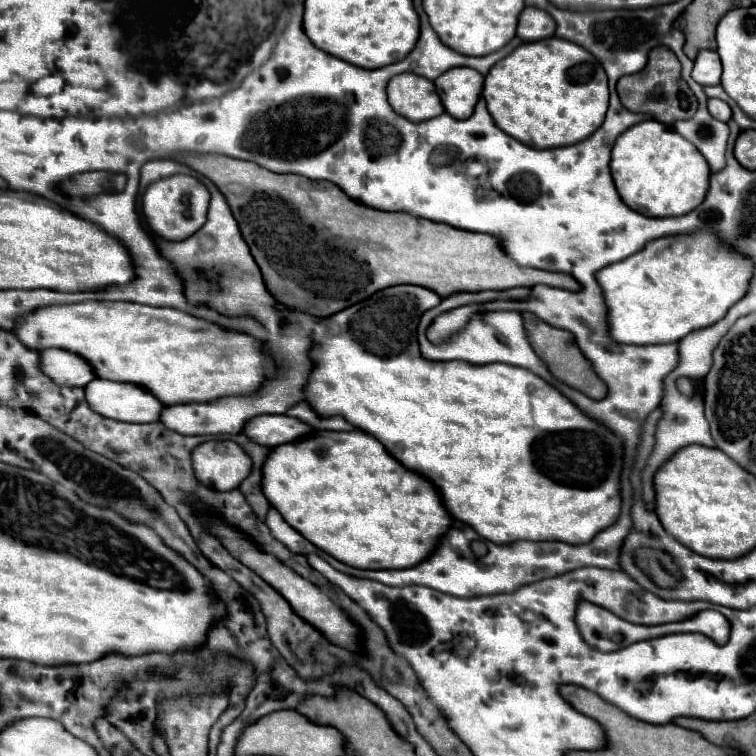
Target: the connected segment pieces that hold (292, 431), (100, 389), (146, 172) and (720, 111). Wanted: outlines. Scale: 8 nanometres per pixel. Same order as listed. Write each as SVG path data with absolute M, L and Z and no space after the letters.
M260 415L248 419L242 433L258 445L276 447L306 437L308 433L312 433L312 429L306 423L300 423L298 419L286 415Z
M92 379L84 387L84 395L94 413L124 423L158 421L160 407L164 407L142 387L130 383L112 383L104 379Z
M154 159L154 161L148 161L142 165L142 171L140 171L140 193L138 193L138 203L140 203L140 195L146 191L146 187L158 179L164 179L164 177L170 177L170 175L176 175L176 173L186 173L186 175L194 175L192 169L180 165L180 163L174 163L170 159Z
M708 99L708 111L712 113L712 117L716 117L718 121L728 123L732 119L732 109L720 101L720 99Z

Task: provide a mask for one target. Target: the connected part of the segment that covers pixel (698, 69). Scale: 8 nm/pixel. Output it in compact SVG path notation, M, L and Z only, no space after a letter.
M700 51L700 55L694 61L692 79L696 83L700 83L702 87L720 85L720 75L722 75L722 65L720 65L718 53L716 51Z

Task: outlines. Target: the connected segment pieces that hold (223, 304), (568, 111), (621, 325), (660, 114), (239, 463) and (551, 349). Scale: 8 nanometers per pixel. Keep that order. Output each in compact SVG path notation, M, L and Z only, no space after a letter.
M204 181L204 185L210 191L208 221L204 227L180 243L166 243L158 239L154 241L156 249L174 267L190 305L204 305L226 317L254 317L264 327L278 325L280 321L288 319L288 315L276 309L276 301L264 285L260 267L240 235L238 223L232 217L224 195L220 195L220 191L208 181Z
M548 37L534 43L522 43L506 59L498 61L484 79L482 95L494 123L504 133L534 149L552 149L576 145L604 123L608 109L608 77L604 67L584 47L560 37Z
M698 231L696 235L674 235L654 239L642 251L630 255L616 265L608 265L596 273L596 281L602 287L606 301L608 335L616 343L624 345L658 345L676 343L690 331L714 325L720 321L728 307L744 297L748 281L752 277L752 261L724 247L710 231Z
M656 47L650 51L648 65L634 75L622 77L618 81L618 95L622 105L628 111L640 111L648 113L652 119L664 123L664 125L674 125L676 121L688 121L694 117L698 109L698 101L686 81L680 77L680 61L668 47Z
M206 441L192 451L196 479L216 491L236 489L250 473L250 457L232 441Z
M522 313L522 319L524 319L524 329L528 333L528 341L534 349L534 353L546 363L548 371L562 383L566 383L568 387L572 389L578 389L582 391L584 395L588 395L590 399L604 399L606 395L606 387L604 383L594 375L594 371L590 369L590 363L584 359L584 355L580 353L580 349L576 347L576 341L574 337L568 333L568 331L562 331L562 329L556 329L544 321L540 321L536 315L532 313Z

